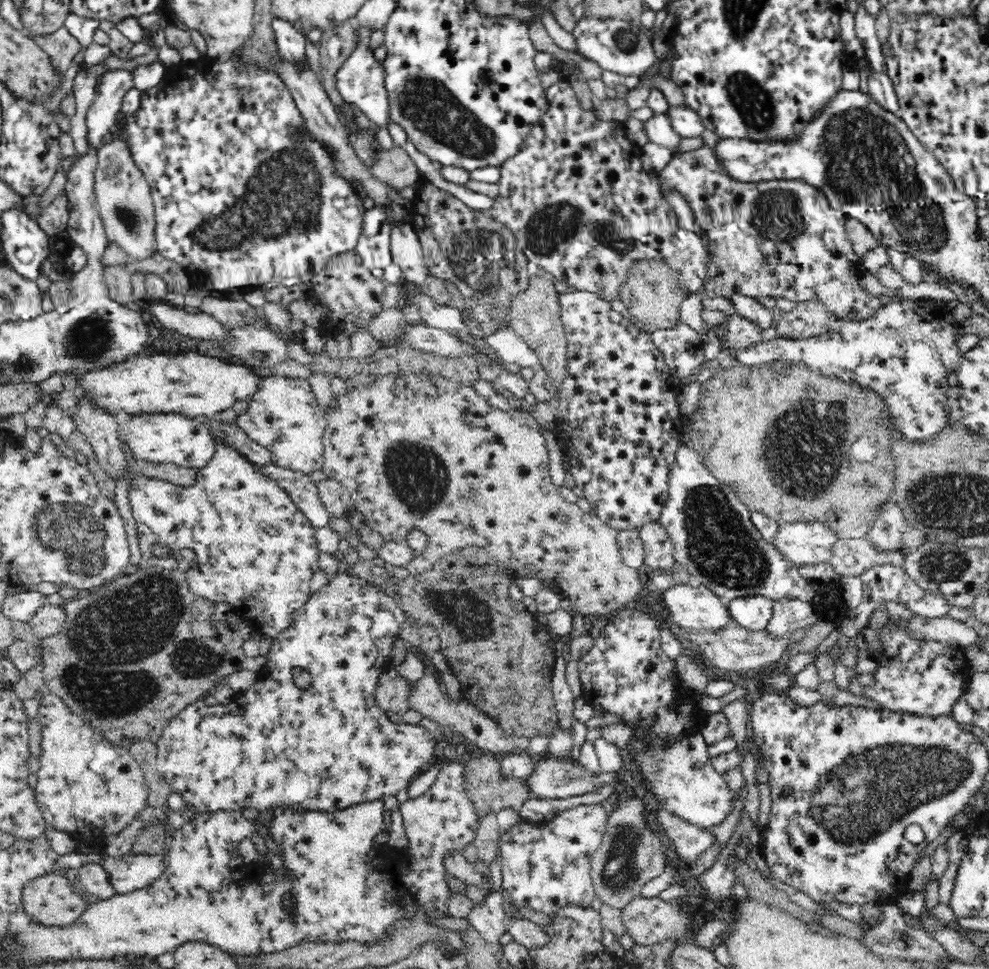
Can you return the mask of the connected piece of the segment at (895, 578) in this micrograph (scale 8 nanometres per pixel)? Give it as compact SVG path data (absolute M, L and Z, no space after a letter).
M879 564L869 568L861 574L860 579L863 581L863 598L857 608L849 611L848 618L841 622L841 631L849 637L858 636L865 628L867 620L872 612L885 609L883 603L888 604L906 604L910 610L914 611L919 617L936 619L947 616L950 609L948 603L942 596L932 595L930 592L923 590L902 567L896 565Z

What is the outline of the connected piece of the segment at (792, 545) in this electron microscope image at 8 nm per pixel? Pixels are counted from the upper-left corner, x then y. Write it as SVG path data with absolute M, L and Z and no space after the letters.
M794 522L782 525L772 542L797 565L815 565L832 558L833 546L840 539L825 522Z

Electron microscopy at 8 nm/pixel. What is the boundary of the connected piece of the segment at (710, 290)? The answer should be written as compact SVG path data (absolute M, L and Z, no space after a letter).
M709 146L701 147L699 150L688 152L683 155L674 155L670 159L670 163L657 175L658 193L660 198L664 199L668 196L668 192L676 192L678 196L682 196L686 202L690 202L690 210L694 214L694 224L702 230L704 234L704 242L706 242L706 274L702 278L701 294L705 298L726 298L732 302L733 296L742 295L752 297L758 300L760 297L770 296L770 298L786 298L790 302L800 303L805 300L819 300L830 312L830 316L838 316L846 320L846 322L860 322L869 319L876 314L876 311L882 306L881 297L873 296L862 289L860 277L862 275L862 264L860 258L853 252L850 240L847 238L846 221L849 215L845 212L832 208L827 196L820 188L807 184L802 180L770 180L770 182L758 182L754 184L738 183L728 179L721 167L714 158L714 150Z

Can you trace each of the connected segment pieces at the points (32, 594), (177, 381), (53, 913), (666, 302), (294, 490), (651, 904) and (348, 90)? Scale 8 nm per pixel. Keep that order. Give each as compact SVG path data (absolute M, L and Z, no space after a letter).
M23 589L16 594L6 594L1 605L1 614L10 620L27 621L45 602L45 597L34 589Z
M190 352L190 354L180 354L180 356L148 356L148 358L134 358L134 360L112 363L104 369L90 371L80 376L78 390L80 390L80 402L87 400L92 405L92 409L110 416L116 416L118 412L124 412L130 416L176 413L191 419L202 419L217 416L222 410L232 407L236 400L246 401L246 398L257 392L259 378L248 367Z
M54 871L46 875L36 876L24 882L24 888L20 894L22 897L22 910L32 923L43 927L64 927L72 924L84 911L84 901L80 895L74 892L68 877L59 875Z
M639 260L631 268L621 300L627 310L640 322L654 329L673 329L680 324L680 305L686 298L672 271L657 260Z
M274 463L252 465L252 467L254 467L254 471L258 472L258 475L276 483L288 495L298 511L306 517L311 526L328 525L330 514L320 502L316 485L310 481L308 475L280 468Z
M638 895L630 898L630 902L620 908L620 919L622 919L626 933L630 935L635 944L640 944L640 946L652 946L665 939L673 939L676 943L691 934L690 914L659 897L644 898Z
M362 30L361 45L356 49L335 74L335 83L338 92L346 104L362 111L372 125L386 128L390 132L391 119L389 118L386 87L384 87L385 70L383 64L378 62L371 50L366 46L369 34Z

